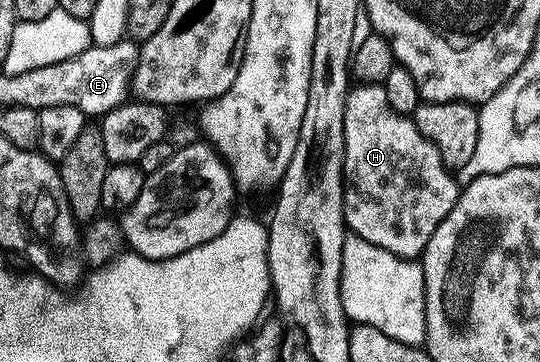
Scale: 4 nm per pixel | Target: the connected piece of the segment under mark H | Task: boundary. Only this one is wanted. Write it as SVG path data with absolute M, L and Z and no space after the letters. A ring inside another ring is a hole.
M357 83L350 86L347 105L345 106L345 225L352 234L363 237L363 241L371 241L371 245L379 245L379 249L387 249L387 253L395 253L400 259L416 260L425 254L427 241L431 241L431 233L439 229L439 221L451 213L455 201L461 196L461 187L457 176L446 167L439 149L433 142L419 131L408 114L396 112L388 103L387 93L380 83Z

